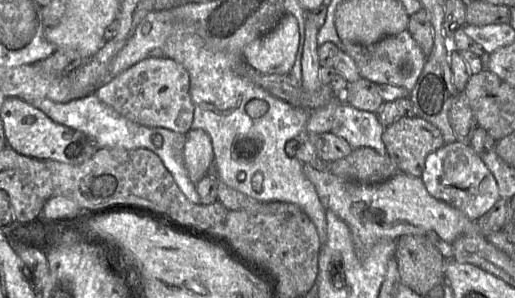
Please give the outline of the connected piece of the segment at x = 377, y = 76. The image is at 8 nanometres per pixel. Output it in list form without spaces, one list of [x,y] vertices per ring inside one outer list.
[[[408,31],[387,36],[371,45],[343,42],[340,50],[349,55],[356,63],[360,76],[379,84],[400,86],[412,91],[423,71],[426,56]]]

